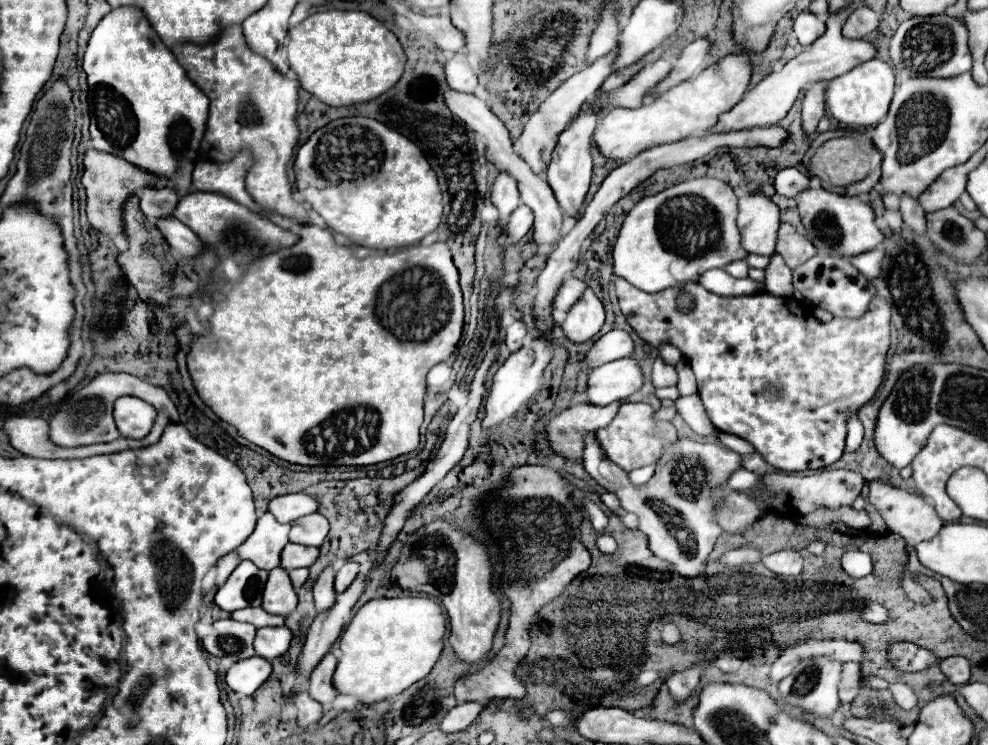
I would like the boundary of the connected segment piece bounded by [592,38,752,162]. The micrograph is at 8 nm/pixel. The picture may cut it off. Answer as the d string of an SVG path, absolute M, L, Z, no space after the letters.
M704 38L688 44L682 50L682 54L678 56L674 68L670 70L670 76L666 76L662 86L652 90L654 94L656 92L658 94L664 92L664 94L658 96L656 100L652 100L650 104L644 104L644 106L638 106L632 110L630 108L610 108L602 116L598 128L594 130L594 136L592 136L594 142L598 144L598 150L610 160L628 162L630 158L634 158L636 154L640 154L652 146L672 144L672 142L678 142L678 140L684 140L690 136L700 136L700 134L708 132L710 128L714 128L718 124L718 116L732 110L742 100L742 96L750 84L752 68L750 68L748 54L730 54L730 56L718 60L716 64L708 66L702 74L696 76L696 80L684 82L690 76L694 76L698 70L702 70L708 50L710 50L710 42Z

